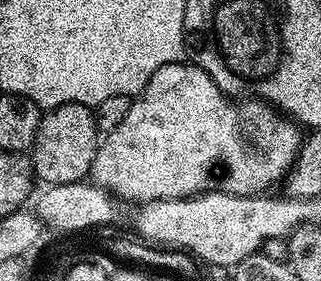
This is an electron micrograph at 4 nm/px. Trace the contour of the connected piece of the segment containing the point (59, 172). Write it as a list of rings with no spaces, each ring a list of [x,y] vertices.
[[[65,103],[56,109],[46,110],[40,116],[35,143],[29,153],[34,176],[38,180],[40,177],[44,181],[43,185],[47,187],[83,181],[91,172],[93,159],[97,155],[100,144],[101,134],[95,126],[92,106]]]

